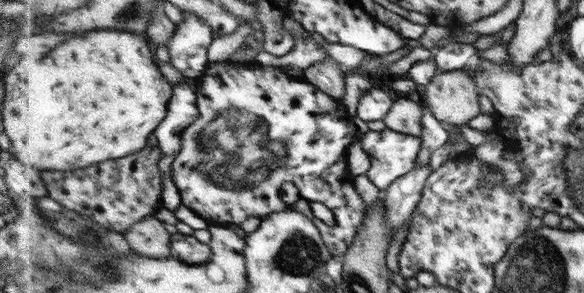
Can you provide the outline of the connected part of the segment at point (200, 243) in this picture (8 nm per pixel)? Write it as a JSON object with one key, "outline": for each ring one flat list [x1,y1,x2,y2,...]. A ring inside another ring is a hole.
{"outline":[[176,233,171,241,173,257,188,264,208,262,212,258,213,247,201,236]]}

